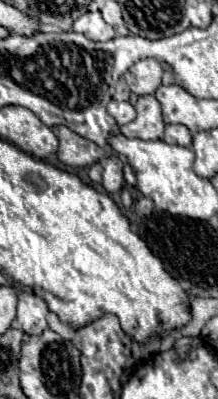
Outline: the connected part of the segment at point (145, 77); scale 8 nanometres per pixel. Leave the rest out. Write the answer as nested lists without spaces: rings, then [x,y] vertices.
[[[143,59],[129,67],[123,77],[135,95],[153,95],[161,85],[161,75],[163,69],[157,59]]]

